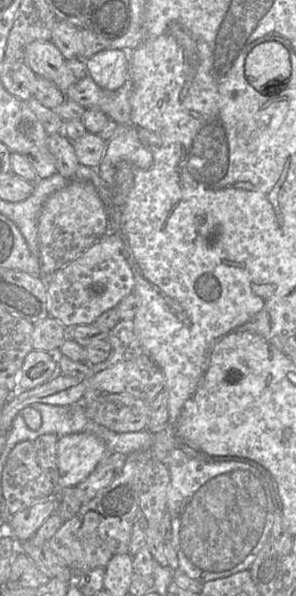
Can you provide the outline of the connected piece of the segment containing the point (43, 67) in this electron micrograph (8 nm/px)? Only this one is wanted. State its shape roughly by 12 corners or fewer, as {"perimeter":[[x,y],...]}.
{"perimeter":[[51,40],[26,46],[23,61],[53,80],[66,60]]}

